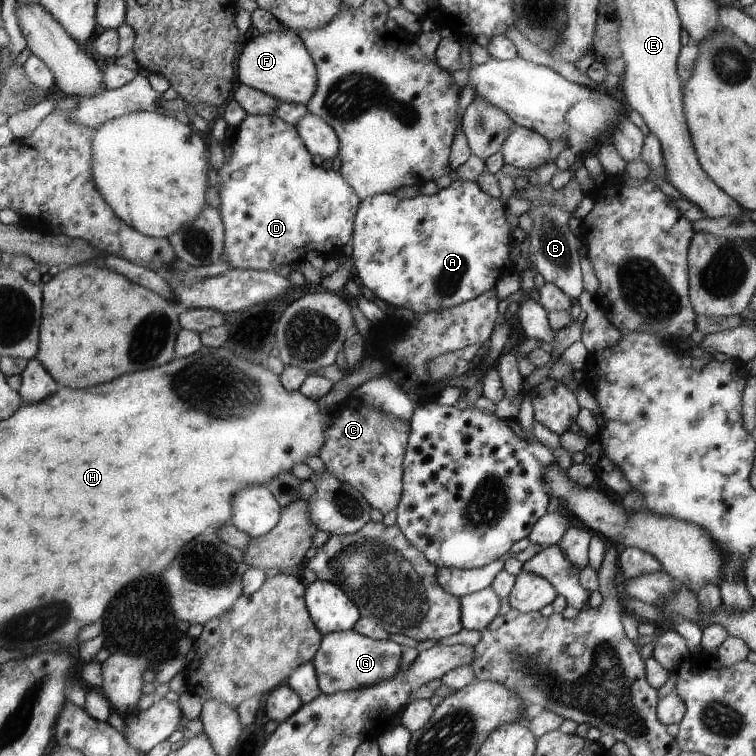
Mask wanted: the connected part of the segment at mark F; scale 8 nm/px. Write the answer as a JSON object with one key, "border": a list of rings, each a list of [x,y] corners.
{"border":[[[283,27],[280,32],[260,34],[246,44],[238,58],[238,80],[278,101],[306,105],[317,91],[318,70],[298,31]]]}

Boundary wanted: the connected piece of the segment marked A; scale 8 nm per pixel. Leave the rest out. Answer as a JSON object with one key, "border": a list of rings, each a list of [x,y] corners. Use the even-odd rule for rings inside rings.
{"border":[[[462,179],[453,180],[447,188],[438,189],[433,195],[418,195],[412,198],[402,199],[390,193],[378,193],[368,199],[361,200],[361,206],[358,209],[354,219],[354,228],[352,236],[352,261],[356,267],[356,274],[360,282],[370,288],[376,298],[380,298],[388,305],[396,308],[396,311],[412,315],[426,314],[426,312],[438,312],[442,308],[456,306],[465,303],[470,299],[476,298],[483,292],[488,292],[495,288],[498,280],[504,273],[514,272],[513,258],[511,257],[512,248],[510,248],[510,230],[508,230],[508,218],[504,214],[504,206],[500,198],[492,198],[486,194],[476,181],[463,181]]]}

